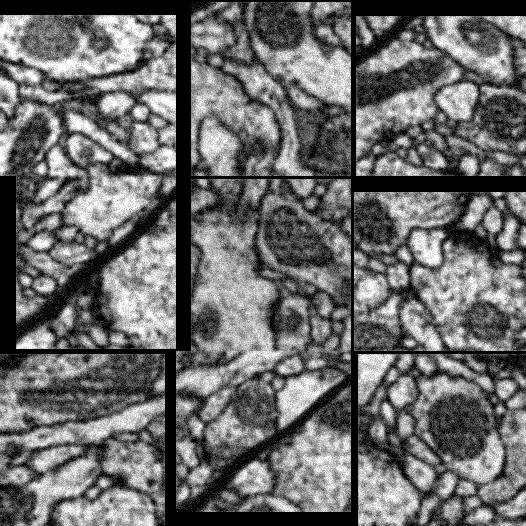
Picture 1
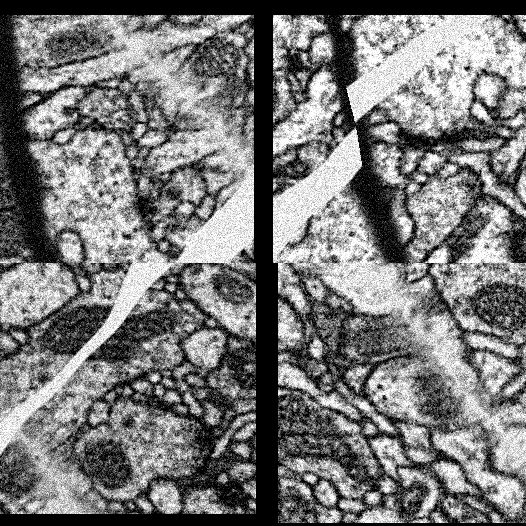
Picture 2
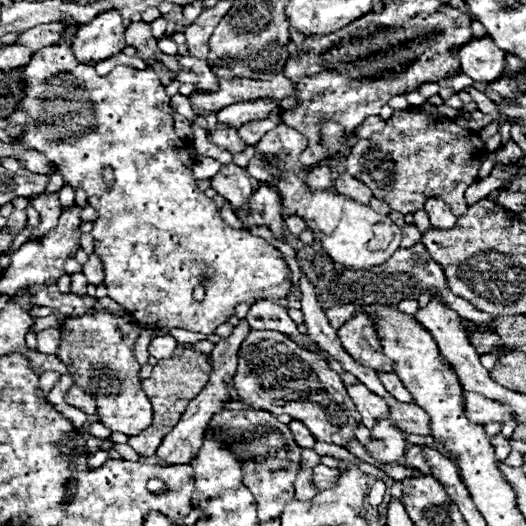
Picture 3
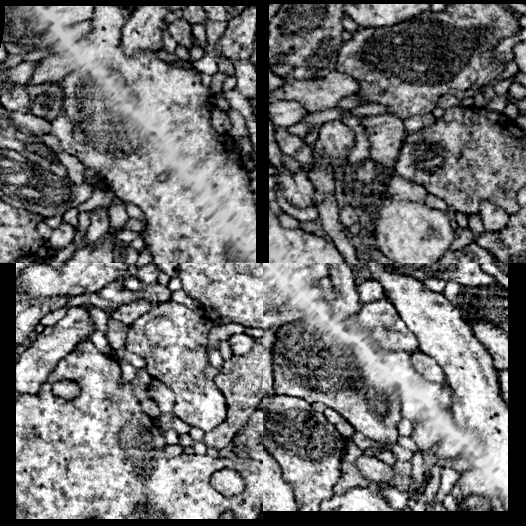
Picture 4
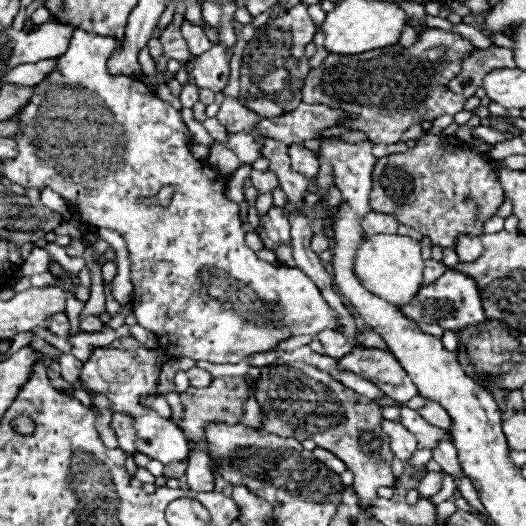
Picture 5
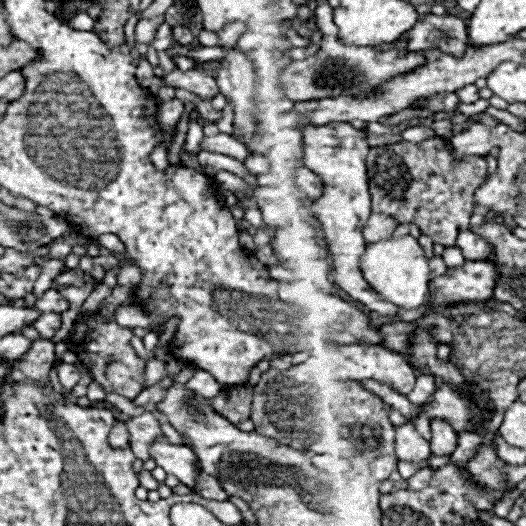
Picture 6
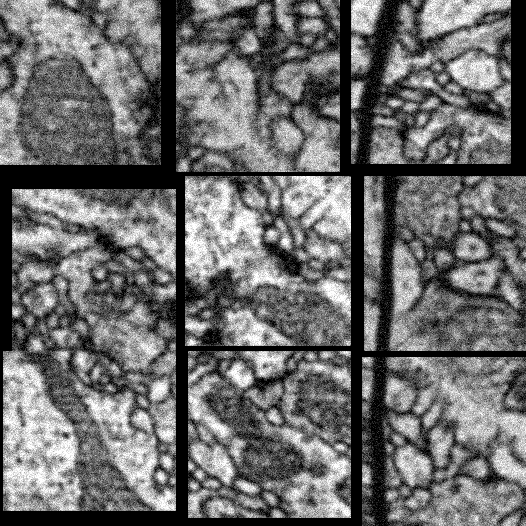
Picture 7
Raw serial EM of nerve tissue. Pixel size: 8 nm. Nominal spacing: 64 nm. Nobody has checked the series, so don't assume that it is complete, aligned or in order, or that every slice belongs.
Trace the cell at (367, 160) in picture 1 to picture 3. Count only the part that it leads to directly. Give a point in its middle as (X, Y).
(373, 124)

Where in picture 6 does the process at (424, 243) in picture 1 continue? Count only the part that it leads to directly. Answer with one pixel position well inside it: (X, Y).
(474, 248)

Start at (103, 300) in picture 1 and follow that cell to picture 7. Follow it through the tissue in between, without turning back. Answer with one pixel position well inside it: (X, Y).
(65, 131)

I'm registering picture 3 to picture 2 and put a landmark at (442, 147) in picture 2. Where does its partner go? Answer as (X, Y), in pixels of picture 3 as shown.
(167, 331)

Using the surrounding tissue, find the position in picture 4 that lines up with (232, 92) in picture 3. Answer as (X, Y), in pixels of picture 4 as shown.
(286, 87)

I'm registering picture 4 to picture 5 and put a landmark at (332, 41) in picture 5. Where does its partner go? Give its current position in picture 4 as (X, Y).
(364, 11)

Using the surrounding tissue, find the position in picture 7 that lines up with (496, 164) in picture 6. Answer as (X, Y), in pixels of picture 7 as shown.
(457, 151)

